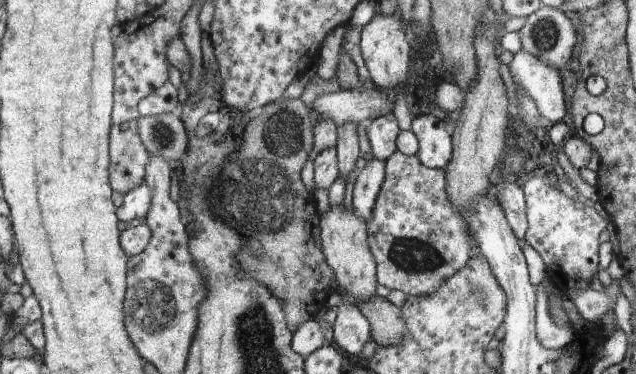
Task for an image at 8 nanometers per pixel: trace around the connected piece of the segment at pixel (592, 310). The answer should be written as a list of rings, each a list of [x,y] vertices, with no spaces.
[[[608,286],[601,291],[585,290],[583,293],[581,293],[579,289],[568,290],[565,295],[575,305],[577,312],[579,312],[582,318],[586,320],[586,322],[589,322],[589,324],[593,324],[597,322],[605,312],[613,310],[617,292],[619,291],[619,287]]]

